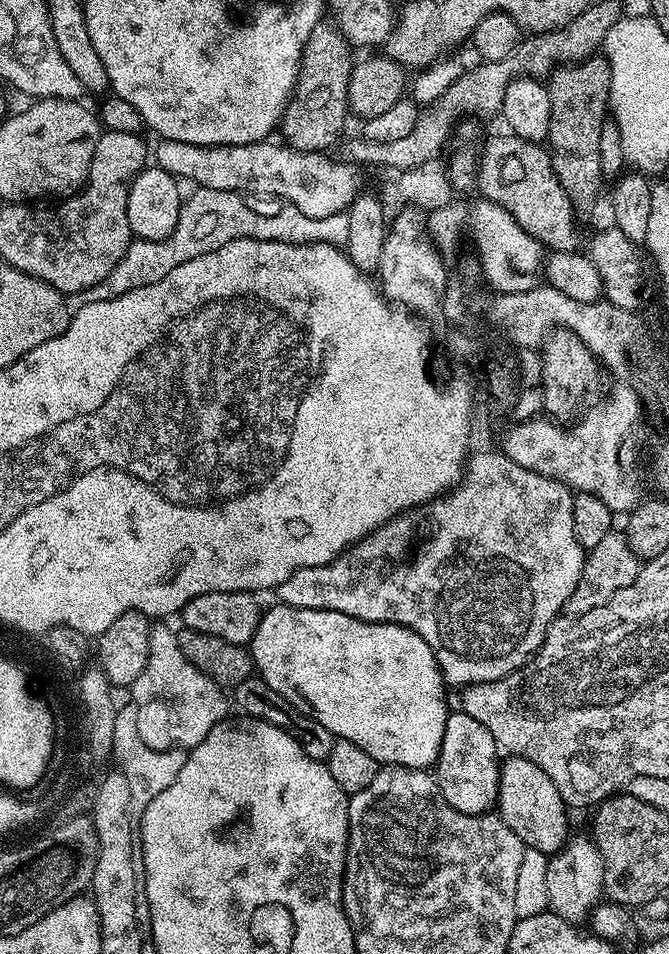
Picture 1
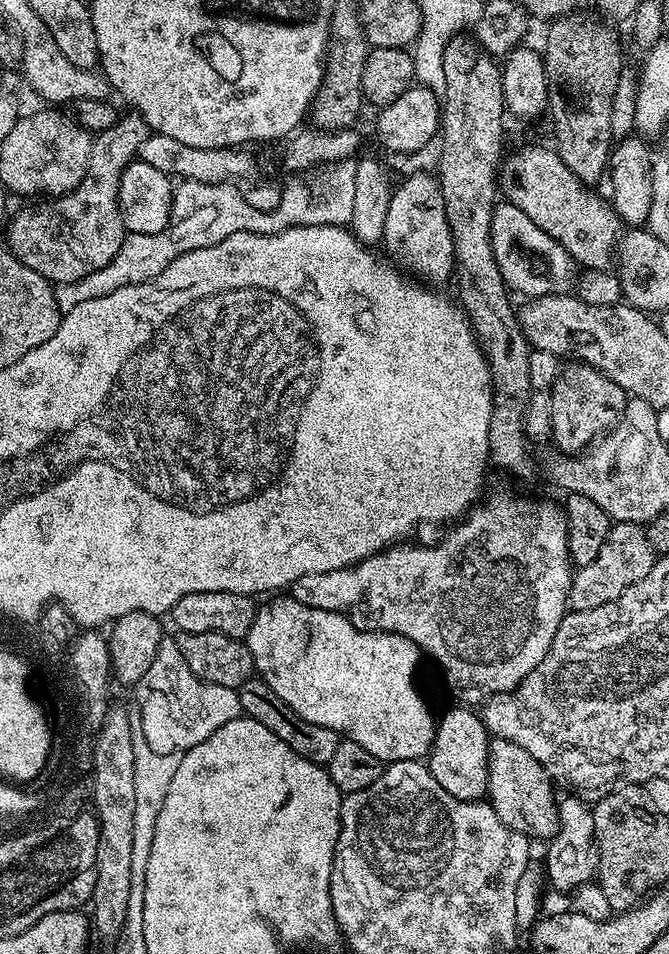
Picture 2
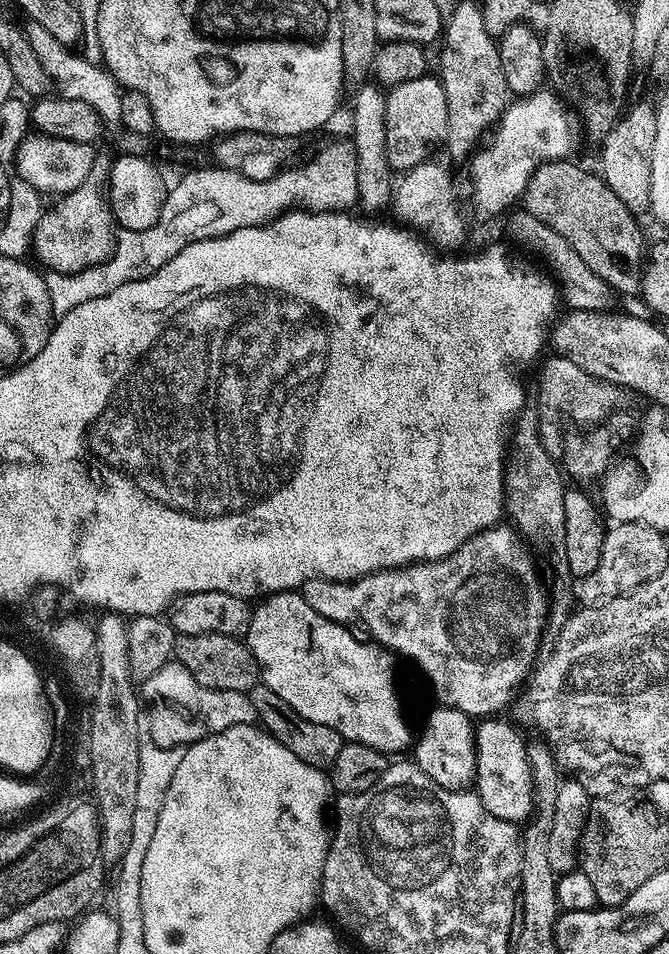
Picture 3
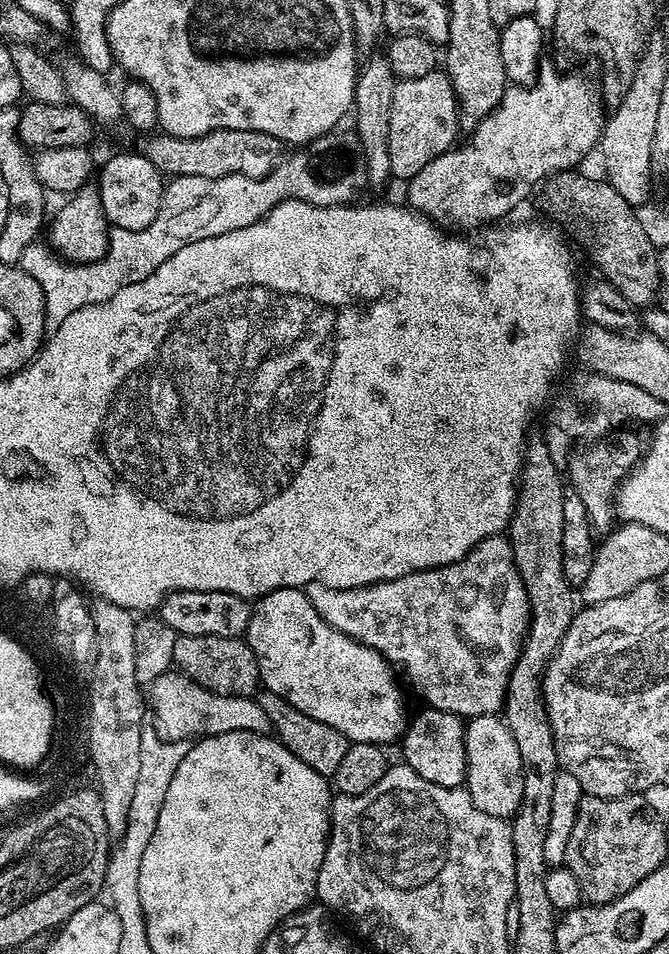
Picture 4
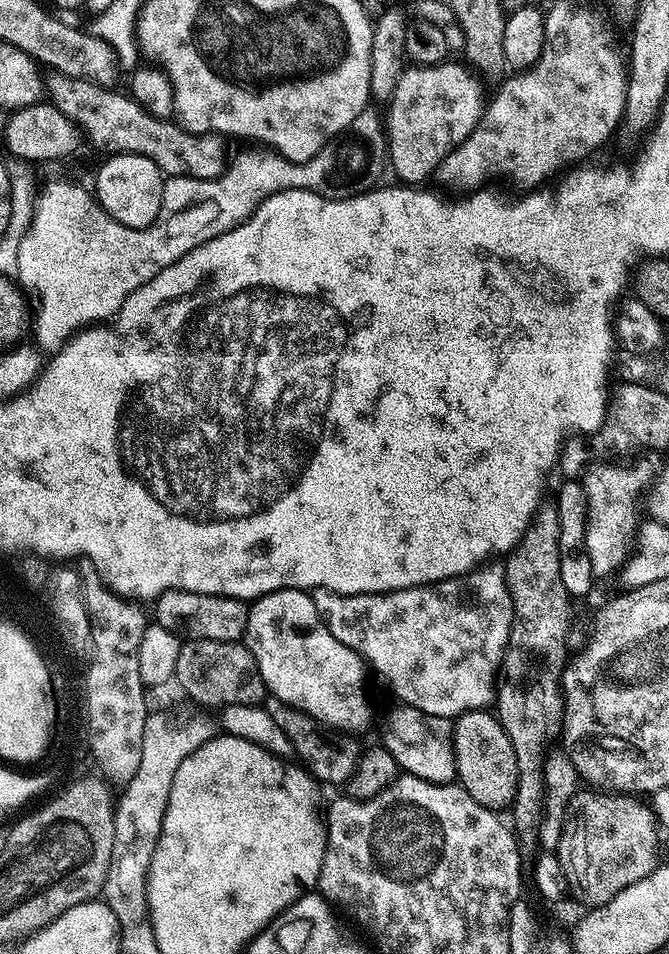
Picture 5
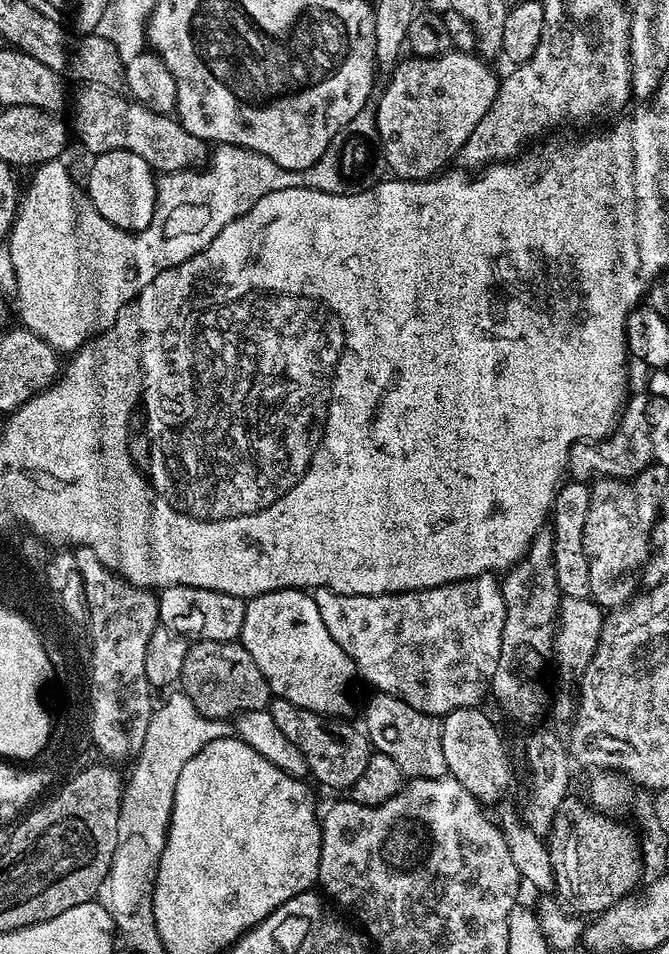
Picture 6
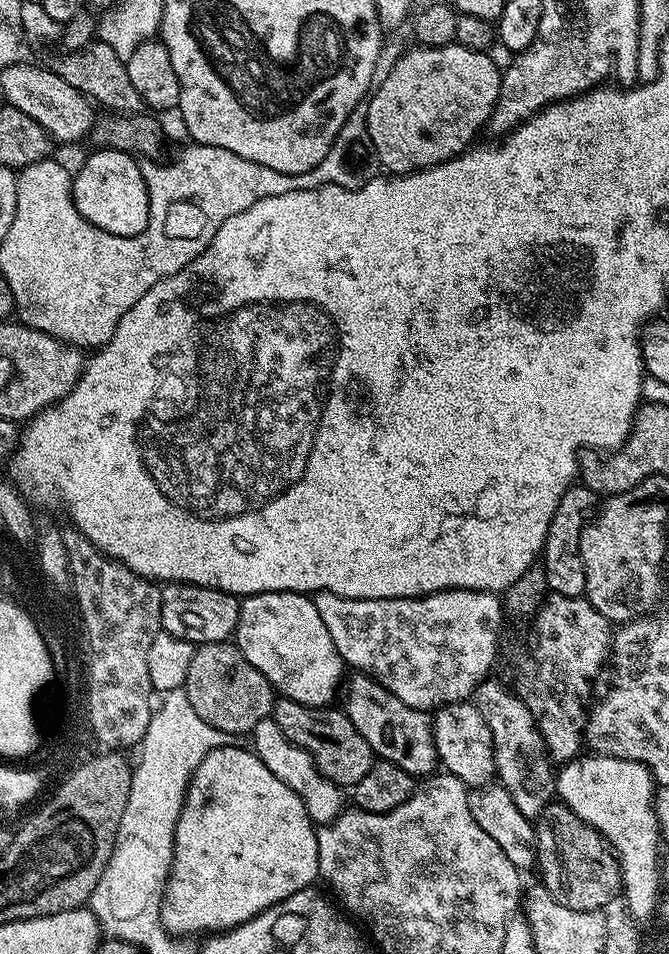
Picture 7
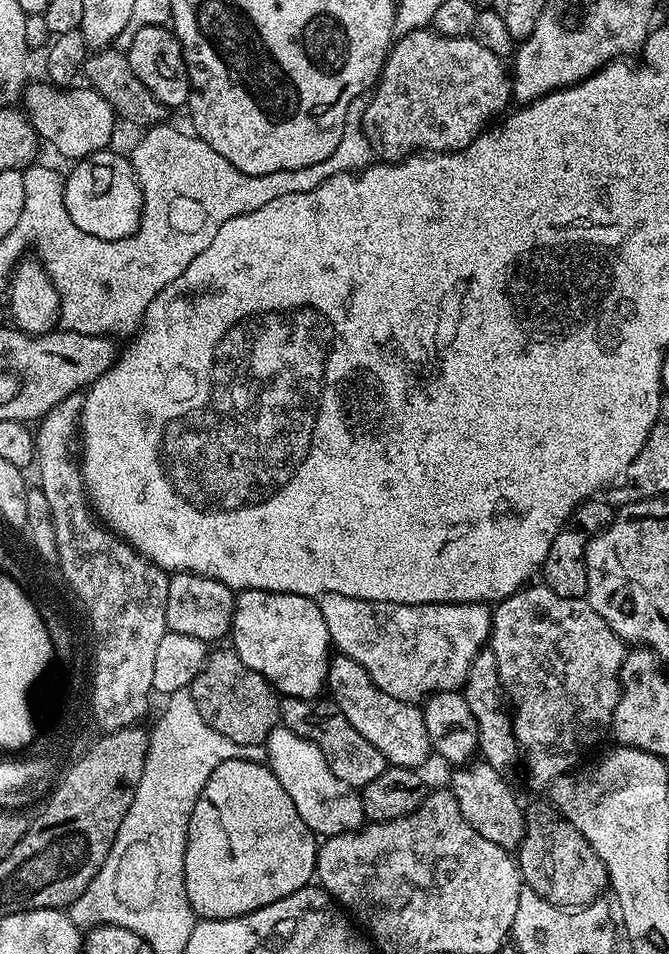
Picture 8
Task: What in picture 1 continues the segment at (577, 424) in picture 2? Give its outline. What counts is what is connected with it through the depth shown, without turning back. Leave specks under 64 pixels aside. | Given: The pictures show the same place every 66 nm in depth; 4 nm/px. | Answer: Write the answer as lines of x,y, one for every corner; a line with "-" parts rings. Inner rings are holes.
568,328
553,329
543,340
539,354
540,386
544,393
543,411
557,422
575,421
581,411
580,403
583,402
584,395
600,380
600,372
602,373
600,361

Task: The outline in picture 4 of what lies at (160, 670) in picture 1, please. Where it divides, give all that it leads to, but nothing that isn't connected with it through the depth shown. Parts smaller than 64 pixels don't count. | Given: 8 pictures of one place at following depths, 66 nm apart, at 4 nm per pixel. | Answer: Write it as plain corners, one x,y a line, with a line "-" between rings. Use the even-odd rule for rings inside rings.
170,670
153,684
147,685
146,700
150,712
156,715
155,735
165,742
173,740
195,741
197,738
226,734
230,730
247,732
269,731
268,719
262,706
252,696
227,696
206,690
198,682
179,670

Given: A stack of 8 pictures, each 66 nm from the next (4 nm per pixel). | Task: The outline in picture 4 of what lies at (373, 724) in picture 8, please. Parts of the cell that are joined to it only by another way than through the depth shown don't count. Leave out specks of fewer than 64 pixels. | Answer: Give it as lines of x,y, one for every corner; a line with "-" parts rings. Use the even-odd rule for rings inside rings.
425,707
416,717
411,717
402,737
404,744
403,763
412,768
426,782
434,782
438,786
458,788
465,783
468,774
466,758
466,742
464,741
465,721
459,716
443,712
437,708

